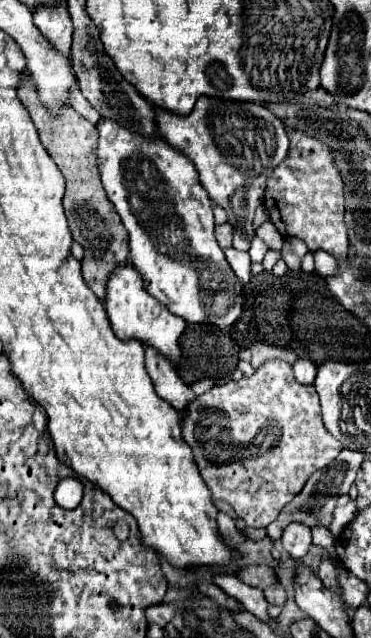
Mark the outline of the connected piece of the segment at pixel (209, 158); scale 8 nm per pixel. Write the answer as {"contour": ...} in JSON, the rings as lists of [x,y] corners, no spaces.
{"contour":[[[199,97],[195,103],[195,109],[191,115],[165,115],[165,111],[155,109],[157,123],[159,123],[159,135],[167,139],[171,147],[175,147],[179,153],[183,153],[197,169],[199,181],[203,189],[209,193],[211,201],[215,201],[219,207],[227,211],[227,223],[233,227],[233,247],[241,251],[249,251],[251,241],[255,237],[253,217],[255,209],[263,203],[263,187],[273,169],[287,157],[289,139],[285,133],[283,123],[265,107],[255,103],[237,103],[237,101],[221,101],[211,97]]]}

